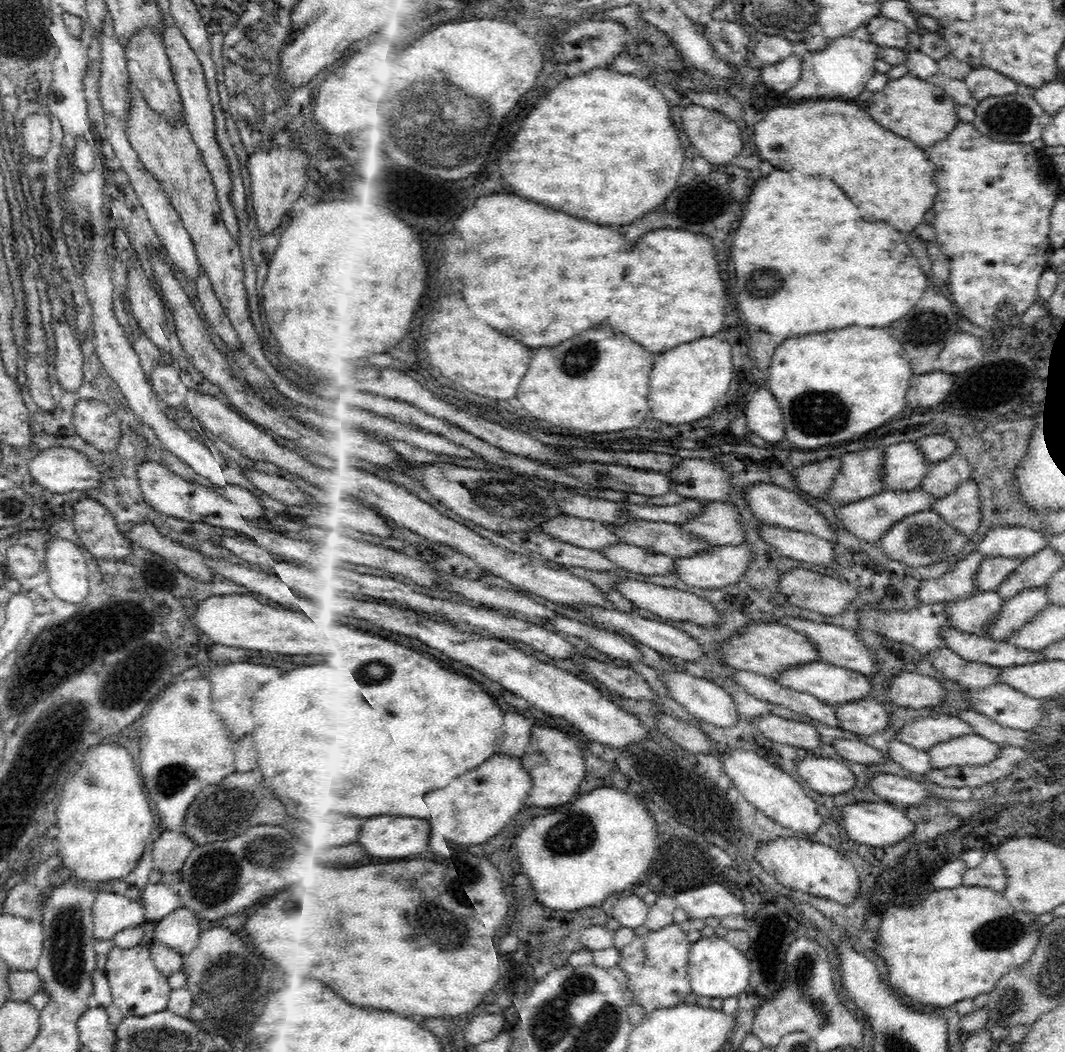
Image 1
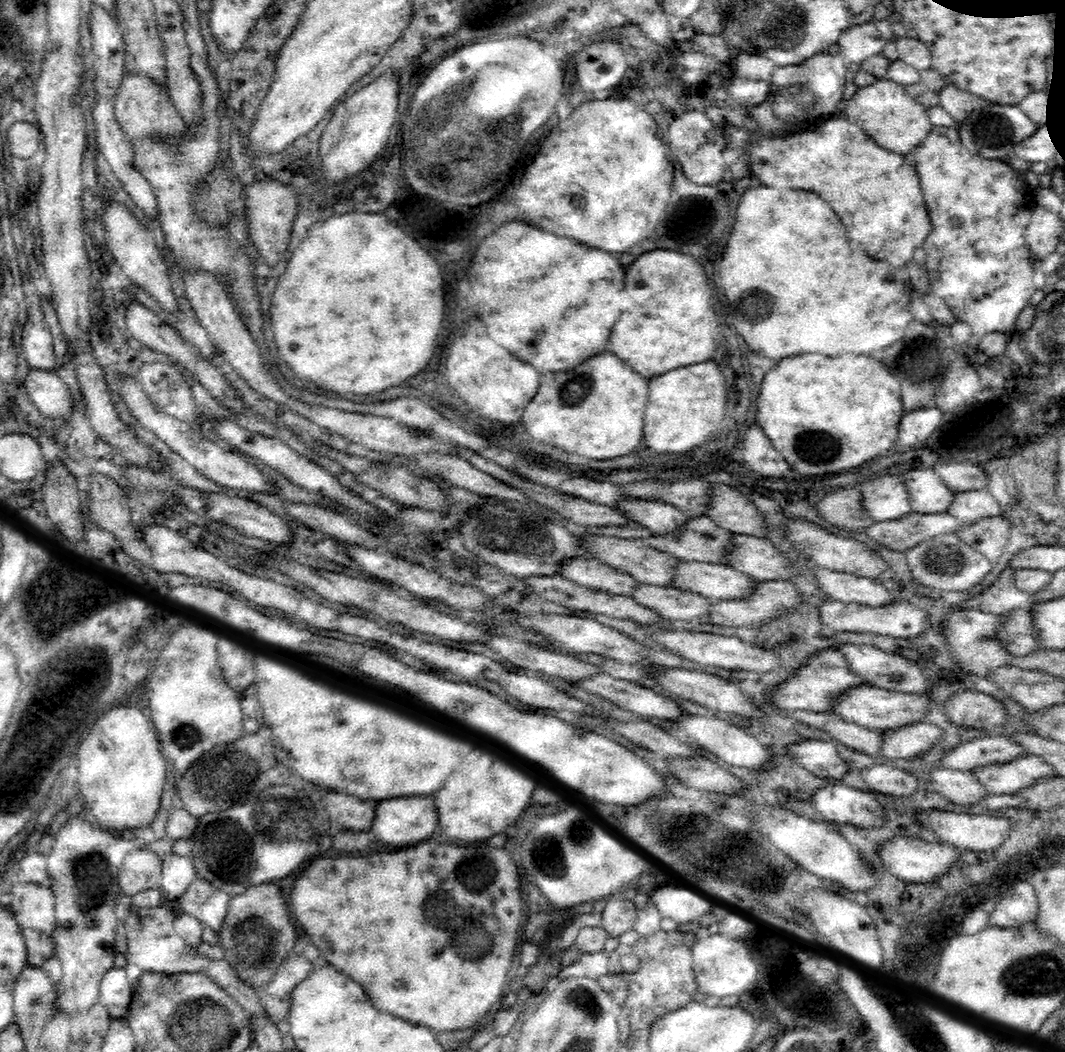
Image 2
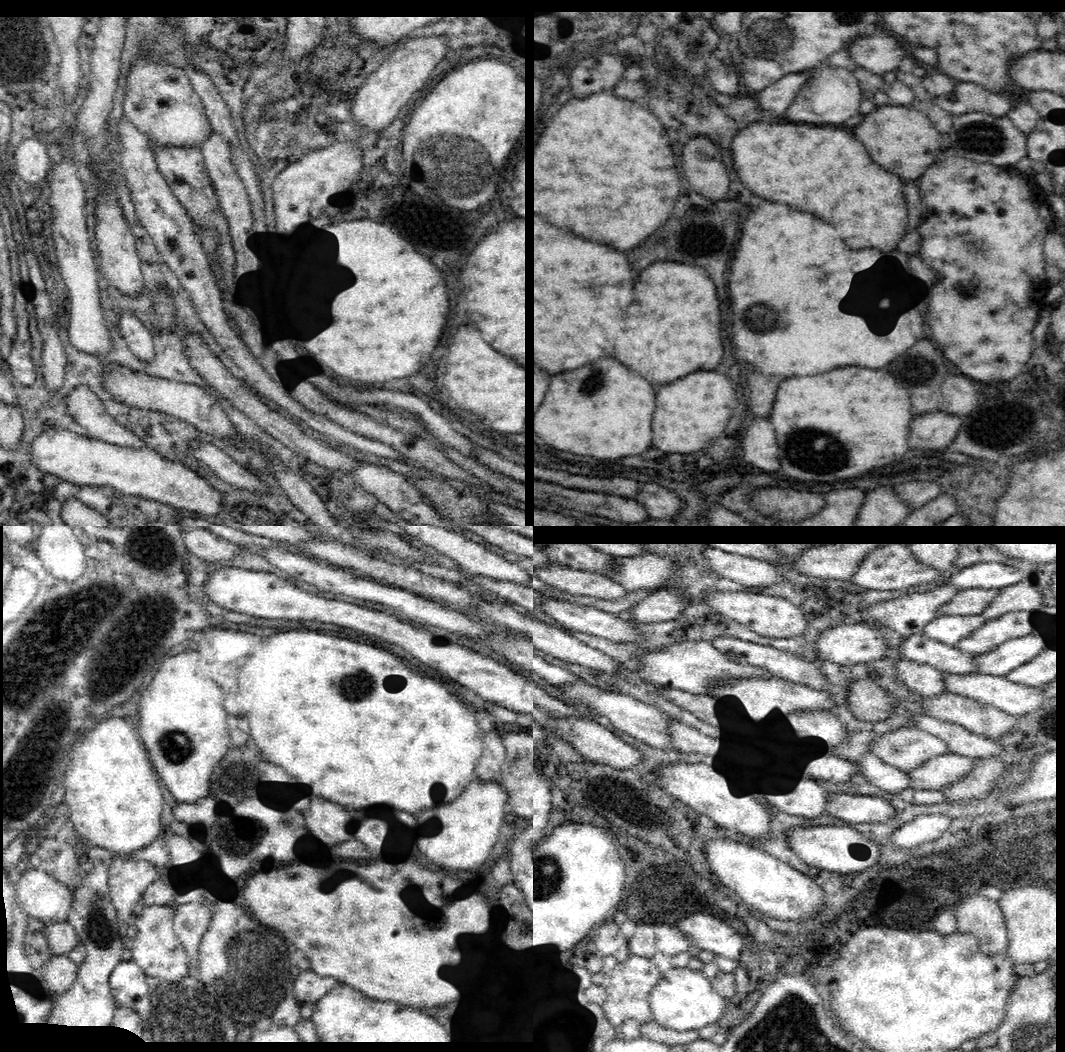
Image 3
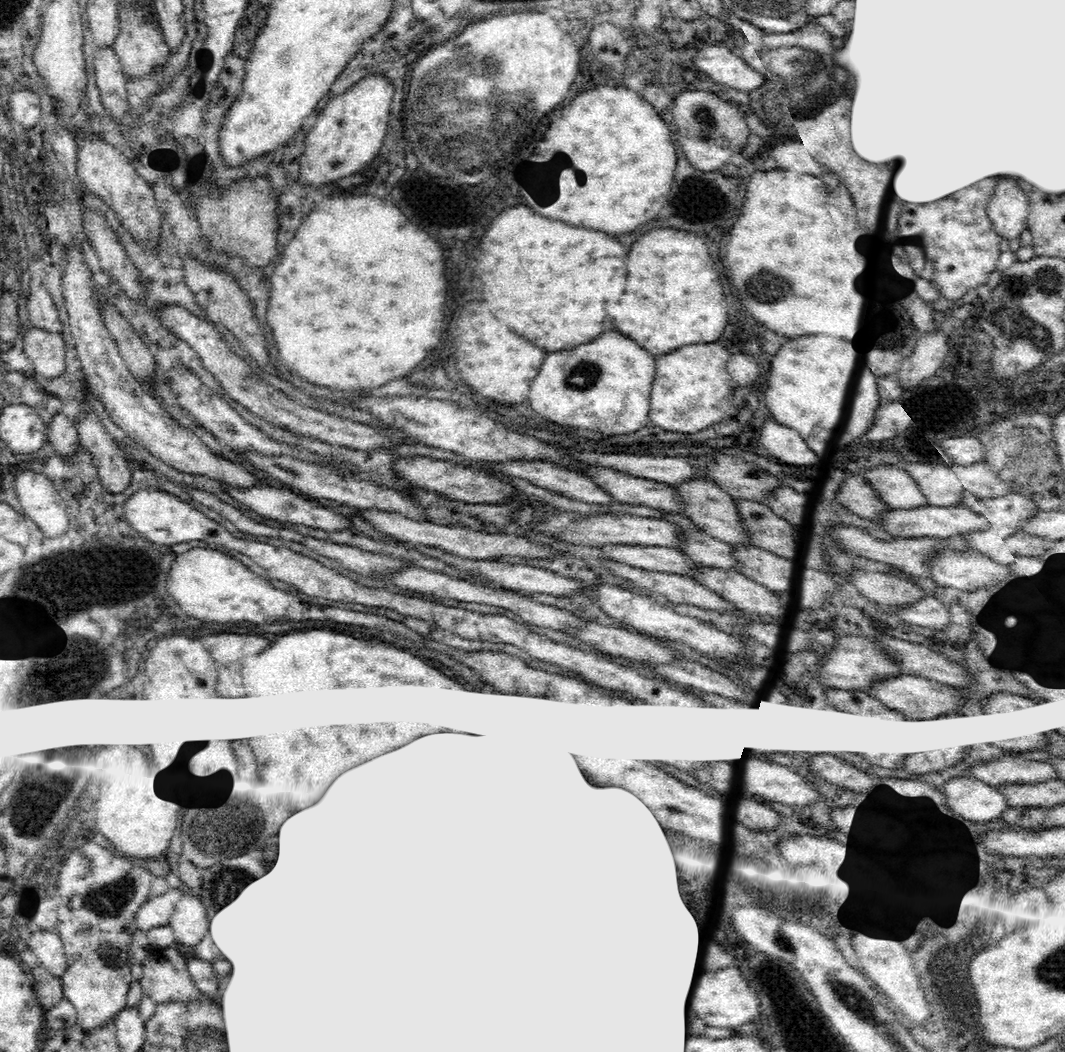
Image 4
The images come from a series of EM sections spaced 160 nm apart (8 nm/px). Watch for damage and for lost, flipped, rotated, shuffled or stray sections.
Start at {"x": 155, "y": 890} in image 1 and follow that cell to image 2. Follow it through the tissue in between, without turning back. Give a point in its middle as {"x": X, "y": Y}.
{"x": 178, "y": 873}

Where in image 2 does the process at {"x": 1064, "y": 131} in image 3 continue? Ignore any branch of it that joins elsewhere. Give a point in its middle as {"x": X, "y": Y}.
{"x": 1043, "y": 146}

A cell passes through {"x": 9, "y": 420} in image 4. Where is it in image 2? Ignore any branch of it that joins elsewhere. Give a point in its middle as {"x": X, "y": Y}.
{"x": 17, "y": 455}

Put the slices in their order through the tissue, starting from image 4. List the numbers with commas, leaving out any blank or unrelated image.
4, 2, 1, 3

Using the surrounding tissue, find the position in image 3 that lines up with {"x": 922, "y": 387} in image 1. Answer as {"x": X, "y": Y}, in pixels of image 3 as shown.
{"x": 921, "y": 429}

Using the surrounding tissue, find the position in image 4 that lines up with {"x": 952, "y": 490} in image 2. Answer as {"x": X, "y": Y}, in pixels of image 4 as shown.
{"x": 936, "y": 483}

